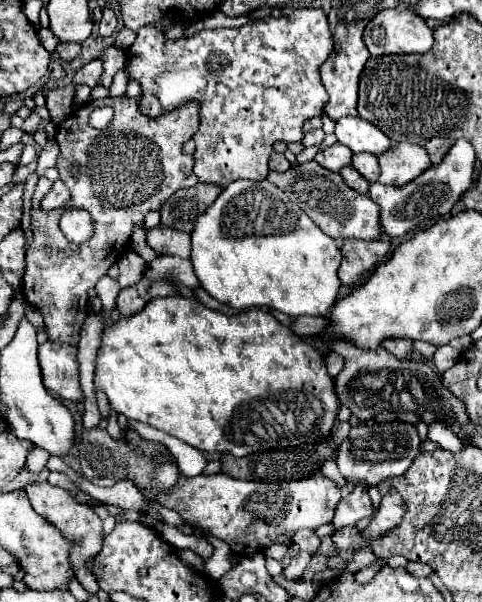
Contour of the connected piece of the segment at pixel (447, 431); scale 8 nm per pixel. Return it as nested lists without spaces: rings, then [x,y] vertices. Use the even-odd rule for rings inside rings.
[[[435,420],[429,424],[429,440],[437,442],[441,448],[449,448],[451,452],[463,450],[461,440],[455,436],[455,432],[445,420]]]

